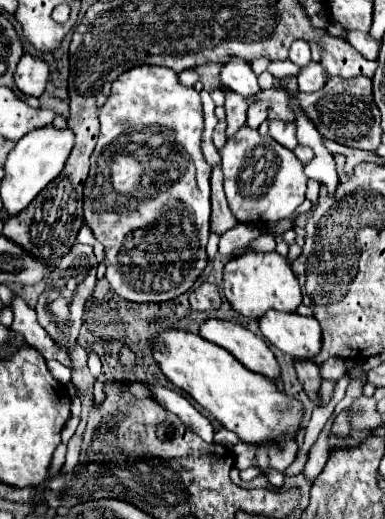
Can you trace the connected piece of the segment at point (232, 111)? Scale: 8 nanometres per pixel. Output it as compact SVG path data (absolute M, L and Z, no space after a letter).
M225 89L225 111L227 111L227 137L233 137L247 121L247 99L239 93Z

